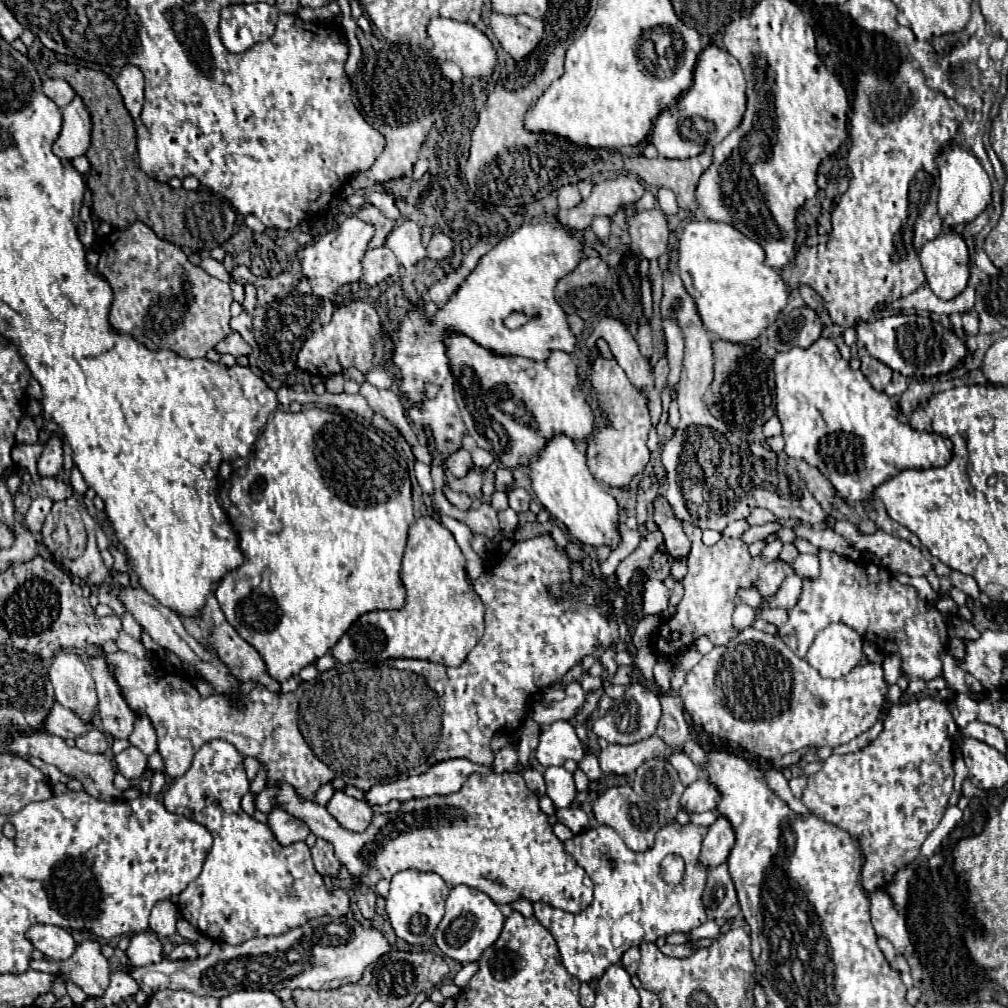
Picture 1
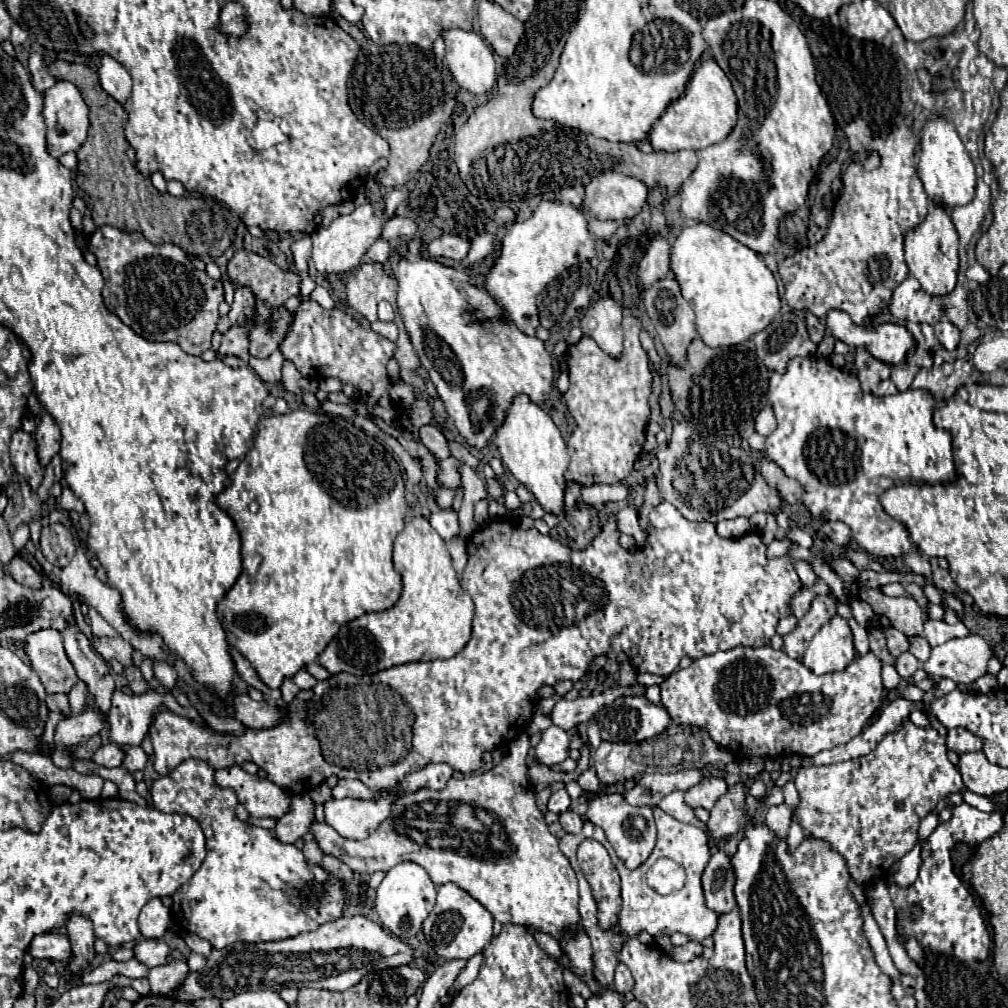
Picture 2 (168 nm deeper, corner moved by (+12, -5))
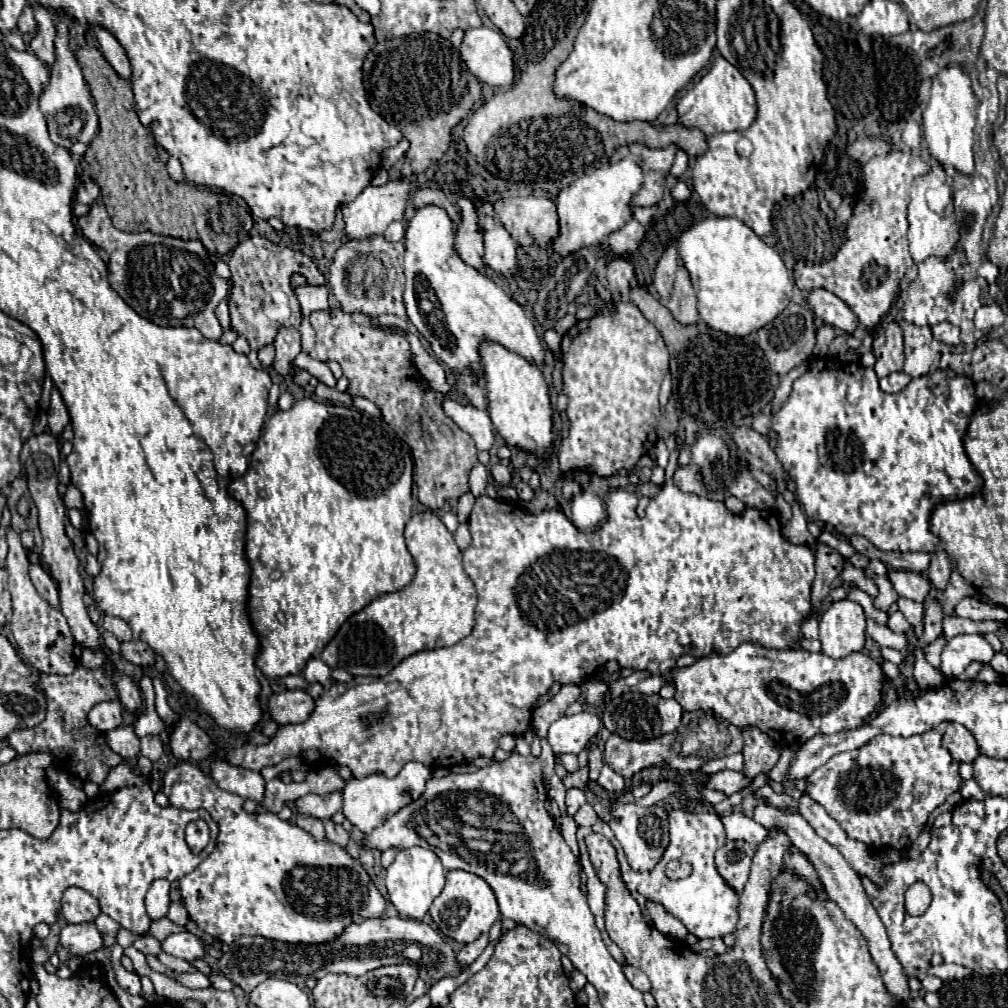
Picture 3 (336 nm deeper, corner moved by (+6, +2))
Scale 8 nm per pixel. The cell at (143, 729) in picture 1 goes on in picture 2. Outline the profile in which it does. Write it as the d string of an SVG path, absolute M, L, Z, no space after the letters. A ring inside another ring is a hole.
M120 690L114 692L112 696L112 708L110 708L110 714L108 714L108 726L110 726L110 736L112 736L112 742L116 742L118 746L140 746L146 732L148 732L148 724L154 716L154 712L160 708L160 706L166 706L168 710L176 710L178 714L186 716L186 718L192 718L192 720L198 720L198 722L204 722L200 718L200 714L190 706L190 708L182 708L174 694L172 692L156 692L156 690L150 690L142 696L128 696L128 694L122 694Z

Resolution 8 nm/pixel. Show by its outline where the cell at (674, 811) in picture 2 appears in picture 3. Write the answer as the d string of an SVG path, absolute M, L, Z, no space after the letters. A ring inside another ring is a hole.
M744 813L724 815L722 821L724 821L726 835L728 835L730 841L744 839L752 845L760 845L764 839L768 839L768 829L764 829L762 825L758 825L754 819L746 817Z

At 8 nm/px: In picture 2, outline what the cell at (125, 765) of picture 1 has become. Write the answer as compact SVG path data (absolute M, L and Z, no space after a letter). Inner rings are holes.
M138 746L138 748L130 748L122 760L122 768L126 768L130 774L134 774L136 770L144 770L146 766L146 754L144 750Z

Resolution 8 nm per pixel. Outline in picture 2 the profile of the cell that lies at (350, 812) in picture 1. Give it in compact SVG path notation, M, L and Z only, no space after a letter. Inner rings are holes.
M394 796L390 798L380 798L376 802L368 800L354 800L354 798L344 798L344 800L328 800L324 804L324 818L326 822L344 838L352 840L362 840L386 816L390 814L390 808L394 804Z

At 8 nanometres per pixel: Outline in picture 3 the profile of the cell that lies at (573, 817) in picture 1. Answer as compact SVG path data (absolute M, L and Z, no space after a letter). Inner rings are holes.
M586 803L586 805L582 805L582 807L580 807L580 811L576 813L574 821L576 821L578 825L584 825L584 827L592 827L592 825L598 821L598 815L596 815L594 807L592 807L590 803Z

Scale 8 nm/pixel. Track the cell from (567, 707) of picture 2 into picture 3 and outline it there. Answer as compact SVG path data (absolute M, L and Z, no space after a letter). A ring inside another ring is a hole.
M744 643L730 655L720 657L718 653L712 653L712 657L702 657L694 665L686 669L672 669L668 677L652 675L648 671L634 671L630 677L616 679L610 685L608 699L618 697L626 691L636 691L644 695L654 695L660 691L660 687L668 681L674 681L676 685L676 701L682 705L684 711L698 711L698 709L712 709L722 719L730 721L736 727L758 727L762 733L766 733L772 741L778 743L778 747L788 745L800 745L814 737L816 733L832 735L840 729L858 729L864 719L876 709L880 703L882 693L882 669L876 661L872 661L866 653L852 653L844 659L832 659L824 653L810 653L810 651L778 651L778 649L760 649L758 645Z

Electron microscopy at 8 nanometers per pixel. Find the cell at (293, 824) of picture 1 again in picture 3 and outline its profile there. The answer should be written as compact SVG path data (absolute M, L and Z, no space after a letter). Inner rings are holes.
M334 791L330 795L308 795L296 801L298 813L308 813L318 819L328 819L336 811L342 809L342 791Z

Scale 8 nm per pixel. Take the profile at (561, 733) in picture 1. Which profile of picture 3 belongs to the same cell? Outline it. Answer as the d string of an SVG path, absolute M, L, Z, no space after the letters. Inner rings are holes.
M590 711L578 715L564 715L554 721L548 729L548 743L554 753L574 753L578 755L590 737L594 737L602 727L602 719Z

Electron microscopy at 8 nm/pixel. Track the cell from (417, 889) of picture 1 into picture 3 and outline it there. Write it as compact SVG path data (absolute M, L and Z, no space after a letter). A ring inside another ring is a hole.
M424 847L402 849L386 871L388 871L386 889L392 905L398 909L402 917L412 917L412 919L422 919L428 913L432 901L440 895L446 881L446 869L442 867L438 855L432 849Z

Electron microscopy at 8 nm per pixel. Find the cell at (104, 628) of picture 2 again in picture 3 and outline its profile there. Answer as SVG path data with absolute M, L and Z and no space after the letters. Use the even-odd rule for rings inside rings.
M106 615L102 625L104 625L104 629L110 631L118 641L130 641L130 639L132 639L132 631L130 631L130 627L128 627L122 619L118 619L118 617L110 617L110 615Z

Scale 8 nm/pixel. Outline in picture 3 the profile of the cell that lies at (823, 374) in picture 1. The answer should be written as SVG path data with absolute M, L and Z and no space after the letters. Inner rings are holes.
M818 357L810 361L810 369L792 383L788 401L772 413L772 429L778 433L776 455L794 479L798 503L808 519L830 523L846 537L862 535L882 551L934 553L940 539L930 531L932 509L944 501L982 493L984 487L982 477L964 451L964 435L978 407L980 399L976 397L974 381L952 369L928 373L928 379L912 379L906 389L888 395L878 387L874 367L860 367L858 363L844 365L834 359Z

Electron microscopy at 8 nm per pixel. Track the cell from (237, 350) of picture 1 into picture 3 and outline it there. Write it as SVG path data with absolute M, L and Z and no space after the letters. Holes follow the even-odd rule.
M260 235L240 241L228 259L228 267L232 271L232 289L228 295L232 329L244 335L252 349L270 345L282 327L300 327L300 303L290 287L292 273L302 273L310 285L326 285L324 275L308 255L280 247Z

